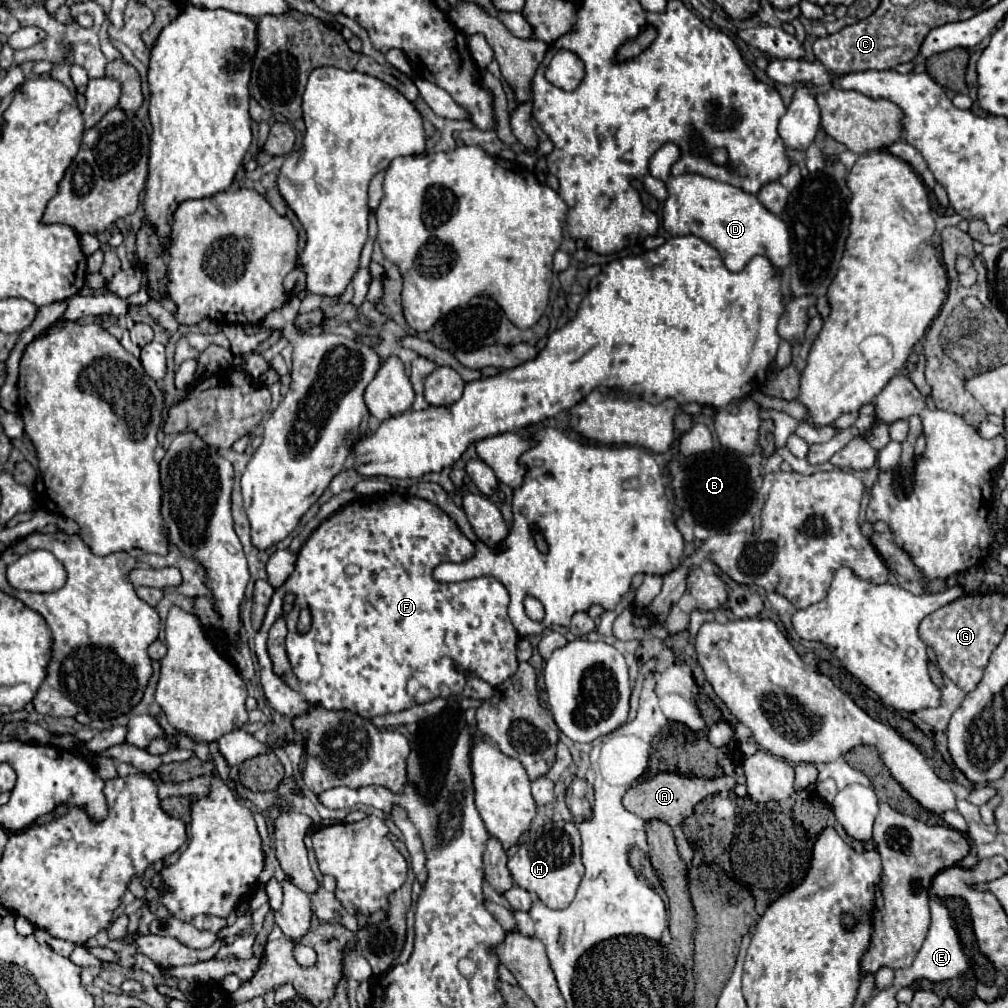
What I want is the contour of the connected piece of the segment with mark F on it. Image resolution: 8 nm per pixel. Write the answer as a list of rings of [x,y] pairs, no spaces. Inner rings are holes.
[[[387,492],[377,496],[359,496],[337,510],[307,538],[299,550],[293,574],[275,590],[263,626],[255,636],[255,654],[261,664],[261,686],[271,708],[293,718],[305,712],[309,704],[321,702],[331,710],[347,708],[357,714],[365,714],[367,718],[375,718],[407,710],[437,696],[459,696],[465,688],[465,676],[461,670],[469,670],[493,688],[511,678],[519,664],[519,634],[513,630],[507,616],[509,592],[505,586],[489,576],[459,584],[445,584],[433,578],[433,570],[441,562],[465,562],[473,558],[473,554],[473,542],[457,528],[455,520],[449,518],[445,510],[411,494]],[[287,594],[293,594],[295,602],[291,612],[287,612],[289,634],[285,650],[291,670],[299,680],[299,692],[291,690],[287,682],[273,672],[273,662],[267,652],[267,632],[281,616]],[[303,606],[309,606],[313,626],[309,632],[299,634],[297,620]]]

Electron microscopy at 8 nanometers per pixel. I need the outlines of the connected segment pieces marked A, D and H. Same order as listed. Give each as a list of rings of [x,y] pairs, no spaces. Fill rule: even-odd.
[[[661,772],[653,778],[649,778],[649,780],[639,782],[637,786],[631,786],[623,796],[623,806],[625,806],[625,810],[637,814],[643,820],[651,820],[651,818],[665,820],[673,828],[679,856],[685,862],[691,862],[693,860],[693,848],[689,846],[683,830],[681,830],[681,822],[687,816],[693,814],[693,806],[697,802],[701,802],[705,796],[719,794],[719,792],[729,792],[729,790],[731,790],[731,778],[727,778],[727,776],[709,780],[709,778],[687,778],[687,776],[681,776],[681,774],[673,774],[673,772]]]
[[[665,144],[655,152],[649,166],[649,172],[667,184],[669,198],[663,204],[663,226],[671,236],[697,234],[697,238],[705,240],[721,254],[727,270],[731,272],[741,272],[757,254],[767,256],[777,270],[789,264],[789,232],[779,216],[765,210],[753,194],[745,194],[741,188],[731,184],[705,178],[701,174],[671,176],[671,164],[677,158],[679,148],[675,144]]]
[[[547,822],[539,828],[525,832],[517,844],[515,856],[509,858],[507,868],[513,882],[529,892],[535,892],[549,908],[565,908],[575,898],[577,886],[583,878],[581,852],[573,848],[571,836],[563,830],[563,822]]]

